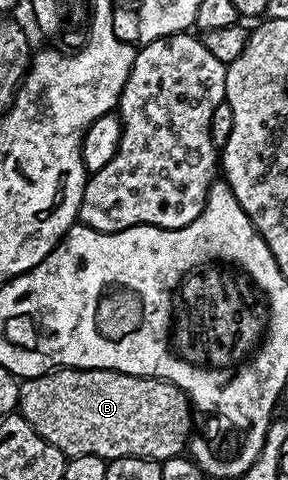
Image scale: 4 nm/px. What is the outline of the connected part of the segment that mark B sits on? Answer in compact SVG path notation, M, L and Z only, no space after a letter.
M60 367L58 370L49 371L40 377L21 380L18 384L18 405L16 411L17 414L24 417L24 421L28 421L28 425L32 425L32 429L36 429L36 433L40 433L40 437L44 437L44 441L48 441L48 445L56 445L56 449L60 449L68 457L92 453L96 457L107 461L119 459L120 457L140 457L141 459L156 459L161 461L183 454L192 439L192 434L190 435L192 404L190 398L180 388L163 379L149 379L143 375L129 375L128 373L120 373L119 371L93 371L92 369L84 369L83 367Z

